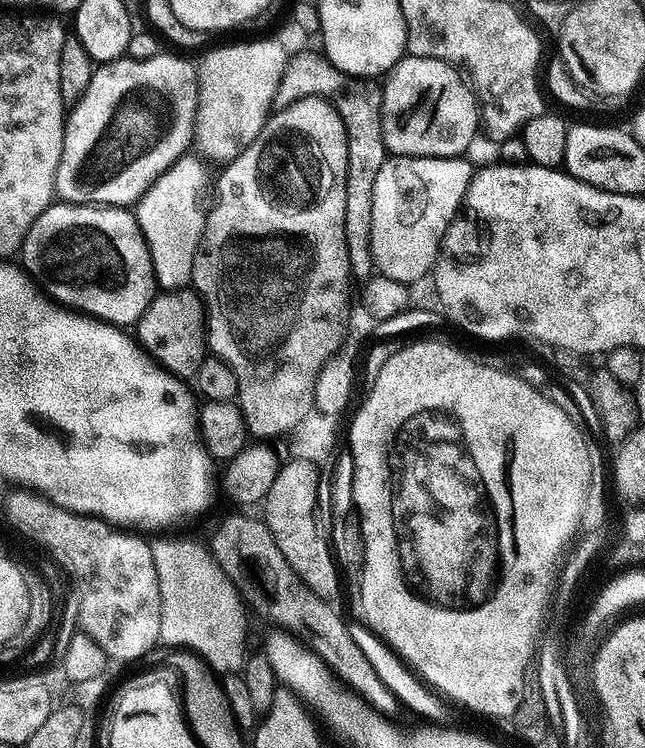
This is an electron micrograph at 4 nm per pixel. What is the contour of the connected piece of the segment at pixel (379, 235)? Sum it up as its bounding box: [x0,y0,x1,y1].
[370,155,474,286]

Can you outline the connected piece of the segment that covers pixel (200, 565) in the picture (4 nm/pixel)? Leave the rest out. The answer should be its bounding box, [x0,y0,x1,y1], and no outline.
[151,538,248,674]

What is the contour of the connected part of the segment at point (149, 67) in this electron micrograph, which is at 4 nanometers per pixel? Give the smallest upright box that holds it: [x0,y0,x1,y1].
[55,54,199,205]

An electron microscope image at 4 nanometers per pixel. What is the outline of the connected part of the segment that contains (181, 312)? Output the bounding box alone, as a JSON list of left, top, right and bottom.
[134,286,206,378]

